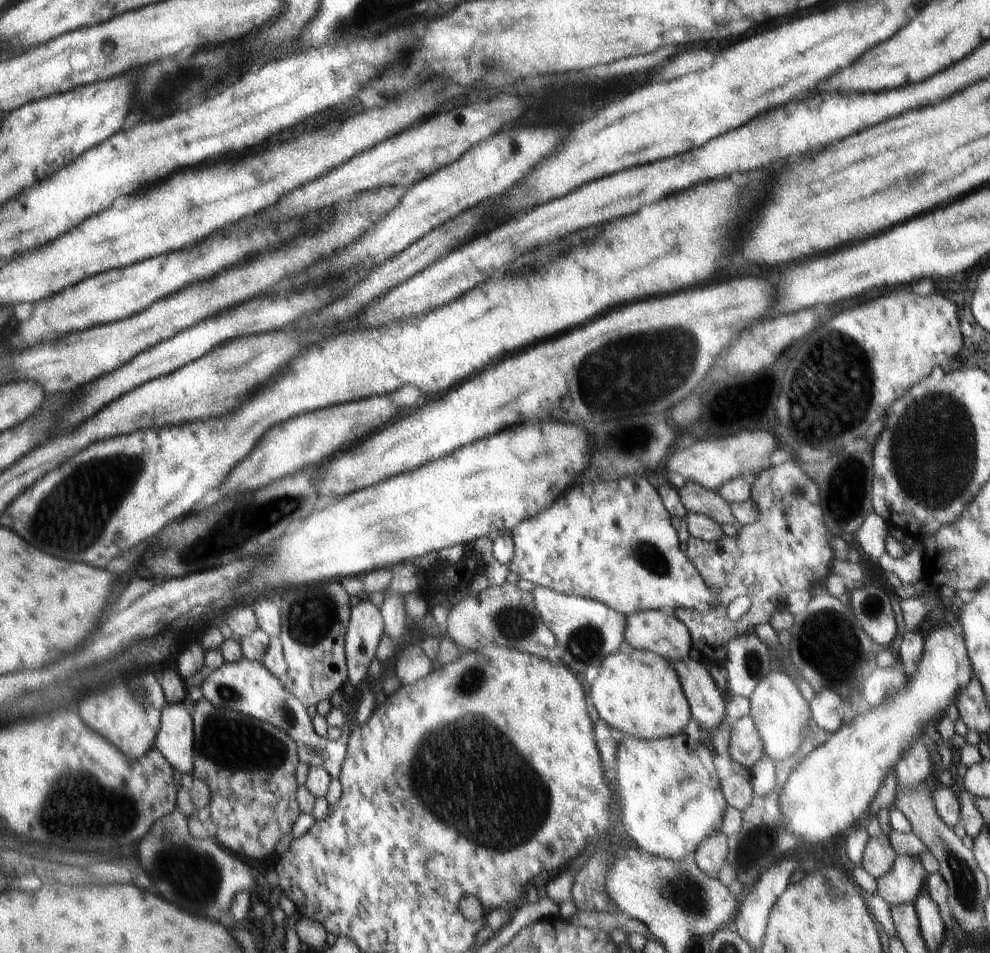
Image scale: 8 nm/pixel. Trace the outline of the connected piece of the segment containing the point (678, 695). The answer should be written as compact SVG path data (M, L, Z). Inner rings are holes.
M624 642L622 650L605 656L598 668L590 698L600 718L612 728L646 740L667 739L685 732L693 716L678 675L668 659L632 648Z

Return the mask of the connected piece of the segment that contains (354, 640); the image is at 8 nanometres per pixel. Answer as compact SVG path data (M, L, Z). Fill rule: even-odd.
M363 596L362 600L357 606L352 607L351 623L347 626L347 661L348 672L350 676L350 684L356 688L356 692L364 692L368 686L360 686L366 676L368 676L368 666L376 656L376 648L380 644L382 638L383 614L380 614L376 606L370 601L369 598Z

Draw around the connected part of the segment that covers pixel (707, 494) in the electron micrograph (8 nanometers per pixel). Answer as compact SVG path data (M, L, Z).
M688 480L678 493L688 513L704 513L719 525L733 524L738 527L729 502L718 491L705 489L701 484Z

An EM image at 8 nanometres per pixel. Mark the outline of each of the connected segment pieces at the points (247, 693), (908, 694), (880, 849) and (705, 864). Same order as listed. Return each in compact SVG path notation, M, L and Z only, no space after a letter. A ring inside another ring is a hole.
M248 659L229 663L225 662L218 670L208 671L201 685L203 698L220 708L232 709L246 716L276 725L291 736L299 746L300 762L309 767L322 767L331 778L339 778L343 760L347 758L347 742L351 728L344 728L344 733L336 741L327 736L321 737L315 731L314 721L308 715L307 706L298 700L275 674L265 665Z
M952 627L934 628L923 643L917 671L912 677L907 677L908 688L905 692L897 692L892 701L887 704L884 701L875 709L861 708L860 714L852 722L841 725L828 736L824 744L797 760L780 791L779 808L783 824L804 844L822 844L839 834L846 834L858 818L865 816L886 773L895 766L902 751L916 737L925 736L922 730L924 722L932 721L936 724L946 707L955 702L959 692L970 682L973 674L968 658L963 635L956 635Z
M880 832L869 837L861 858L861 867L877 880L892 868L896 857L889 837Z
M720 830L704 839L693 852L697 867L708 876L716 877L720 868L727 864L729 844L727 836Z

